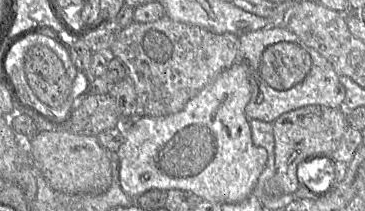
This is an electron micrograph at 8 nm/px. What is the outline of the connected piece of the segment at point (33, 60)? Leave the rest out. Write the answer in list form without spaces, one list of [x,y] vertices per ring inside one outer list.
[[[43,45],[29,48],[24,58],[24,69],[28,84],[42,103],[59,108],[67,101],[73,81],[63,62],[50,48]]]

